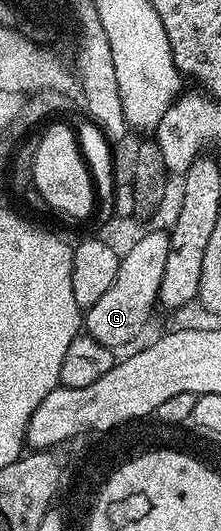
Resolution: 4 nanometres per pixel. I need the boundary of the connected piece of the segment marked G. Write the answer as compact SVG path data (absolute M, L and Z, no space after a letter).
M159 230L143 234L131 247L122 251L117 280L105 291L97 304L86 307L85 330L93 340L112 348L127 346L151 318L151 309L159 302L161 276L165 276L165 259L169 256L169 237Z

